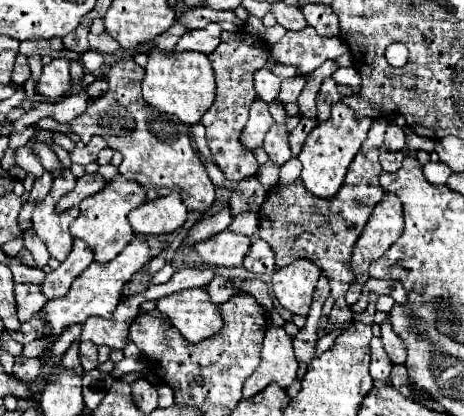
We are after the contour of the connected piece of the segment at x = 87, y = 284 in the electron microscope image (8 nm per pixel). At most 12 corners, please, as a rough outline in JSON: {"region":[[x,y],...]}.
{"region":[[135,237],[113,261],[93,261],[65,297],[45,303],[45,331],[59,337],[87,317],[109,319],[123,285],[147,261]]}

